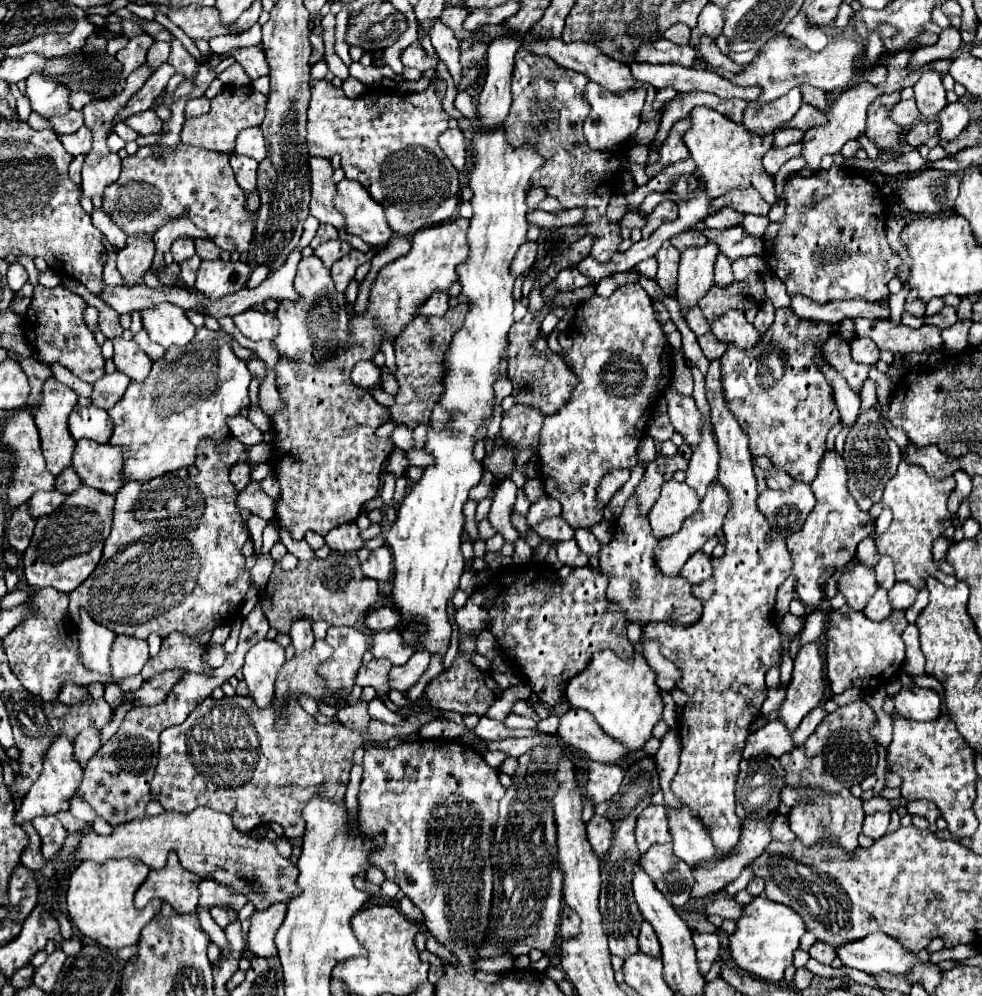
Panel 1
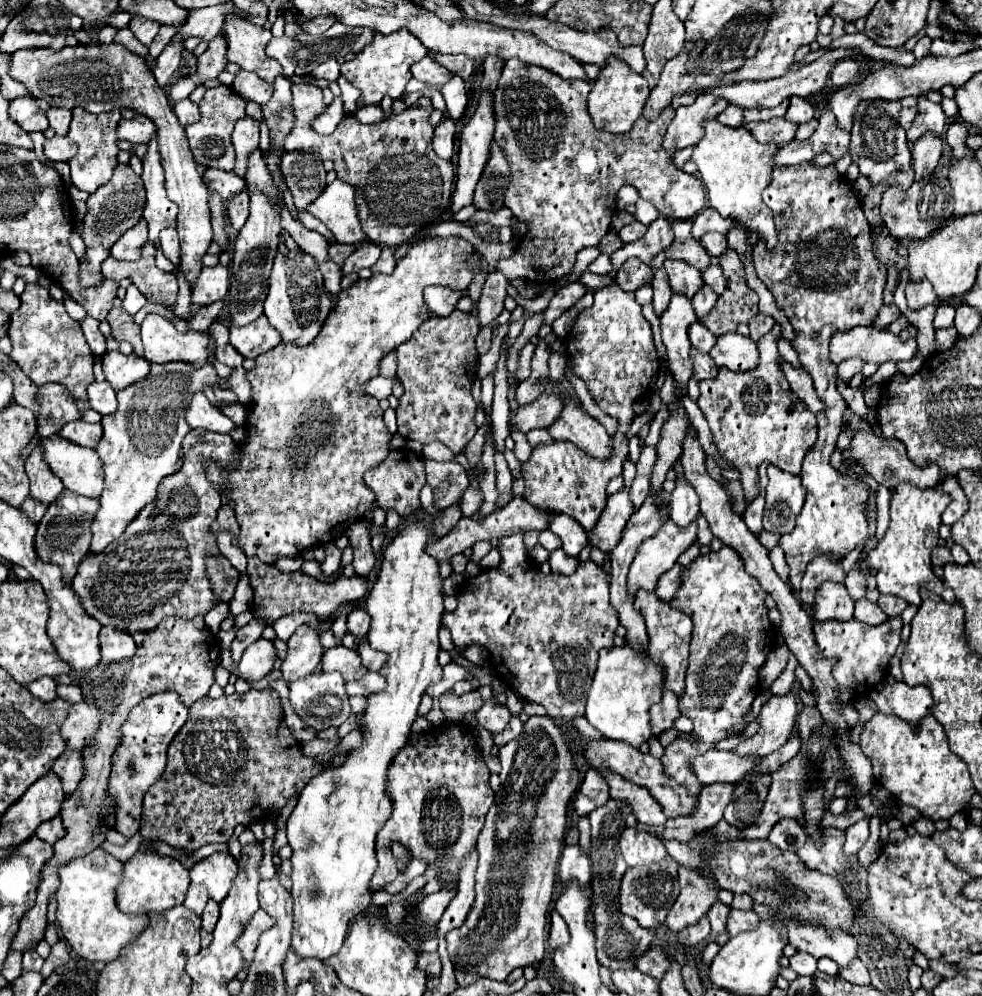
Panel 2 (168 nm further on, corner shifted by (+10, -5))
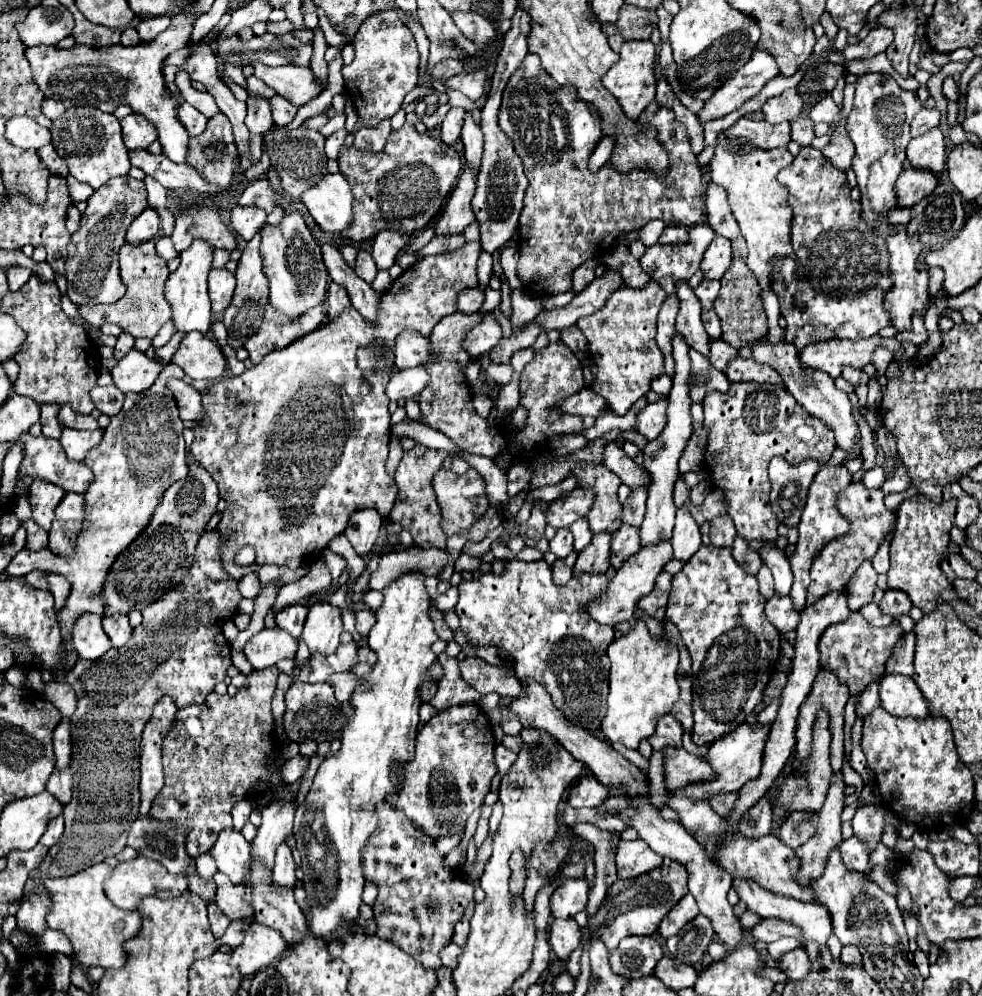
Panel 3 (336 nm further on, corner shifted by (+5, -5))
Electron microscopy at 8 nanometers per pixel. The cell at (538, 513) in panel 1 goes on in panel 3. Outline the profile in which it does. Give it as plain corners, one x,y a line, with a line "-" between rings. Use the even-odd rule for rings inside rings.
511,558
501,574
485,572
459,584
457,616
461,630
473,644
497,646
509,654
521,684
529,680
543,684
567,720
597,732
609,692
609,658
605,652
615,632
587,616
585,606
597,600
609,588
609,582
607,574
581,572
565,586
557,586
545,560
523,562

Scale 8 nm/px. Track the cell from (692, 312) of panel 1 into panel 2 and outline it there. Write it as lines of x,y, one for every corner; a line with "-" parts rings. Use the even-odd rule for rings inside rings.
694,322
690,326
690,342
692,342
692,348
698,348
700,352
710,352
710,348
716,344
716,336
704,328
704,324
698,324

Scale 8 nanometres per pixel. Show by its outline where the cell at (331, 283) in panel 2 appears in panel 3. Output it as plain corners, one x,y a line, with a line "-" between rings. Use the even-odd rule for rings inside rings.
331,282
329,292
327,292
327,320
333,320
335,316
339,316
349,304
351,302
349,302
345,288
341,284

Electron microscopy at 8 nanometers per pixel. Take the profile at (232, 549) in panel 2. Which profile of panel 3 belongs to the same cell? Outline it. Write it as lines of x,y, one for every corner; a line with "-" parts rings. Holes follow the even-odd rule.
247,574
239,580
239,592
245,598
255,598
259,594
259,578
257,574

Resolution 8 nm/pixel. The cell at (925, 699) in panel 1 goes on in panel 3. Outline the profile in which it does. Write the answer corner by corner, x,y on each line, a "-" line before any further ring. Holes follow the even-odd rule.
885,674
879,682
881,706
893,716
915,716
925,718
929,714
929,704
919,692
913,678
901,674

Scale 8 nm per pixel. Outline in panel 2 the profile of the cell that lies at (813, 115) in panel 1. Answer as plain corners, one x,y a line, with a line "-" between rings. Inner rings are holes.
784,118
768,120
768,122
748,122
742,124
748,132
752,132
760,142
776,142
776,144
788,144
796,134
796,124
786,124

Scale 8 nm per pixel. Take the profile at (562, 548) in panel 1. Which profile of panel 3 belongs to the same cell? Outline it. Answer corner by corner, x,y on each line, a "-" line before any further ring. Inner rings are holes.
571,552
567,558
559,558
553,564
553,582
555,584
567,584
573,576
573,568
575,568
575,560
577,560
577,552

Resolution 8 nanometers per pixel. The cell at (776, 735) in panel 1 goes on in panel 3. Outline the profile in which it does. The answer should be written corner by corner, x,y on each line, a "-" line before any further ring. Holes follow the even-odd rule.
665,748
665,784
667,788
685,788
689,784
715,782
717,772
713,772
711,764
703,756
689,754
685,748

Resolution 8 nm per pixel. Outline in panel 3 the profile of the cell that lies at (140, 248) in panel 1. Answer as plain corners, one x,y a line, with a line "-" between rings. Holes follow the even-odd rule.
147,208
143,212
143,216
139,214
133,224
127,228
127,242
129,244
141,244
141,242
147,242
147,240
153,240
159,232
159,214
153,210
153,208

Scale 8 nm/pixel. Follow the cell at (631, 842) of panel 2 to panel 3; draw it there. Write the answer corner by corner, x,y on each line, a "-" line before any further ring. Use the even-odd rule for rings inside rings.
621,840
617,846
617,876
619,878
635,878
641,876
653,868
657,868
663,858
659,854
655,854
647,842
643,840

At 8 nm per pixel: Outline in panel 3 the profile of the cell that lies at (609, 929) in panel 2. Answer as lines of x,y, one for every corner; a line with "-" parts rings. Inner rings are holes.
627,936
619,948
609,954
611,970
625,978
653,974
655,964
661,960
663,948
655,936

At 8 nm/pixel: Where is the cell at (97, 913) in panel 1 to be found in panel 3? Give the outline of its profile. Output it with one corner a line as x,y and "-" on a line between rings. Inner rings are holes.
107,862
93,864
79,874
67,878
47,880
47,888
53,896
53,908
47,914
47,924
61,930
73,944
75,958
81,966
101,966
101,968
123,968
127,962
125,942
135,938
141,930
139,912
125,912
115,908
115,904
105,896
103,884
111,876
113,868

